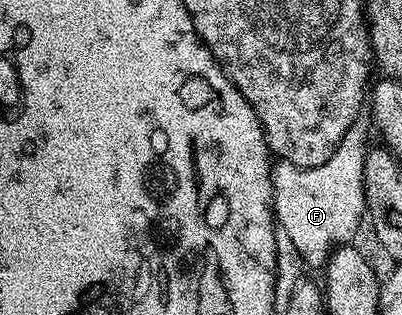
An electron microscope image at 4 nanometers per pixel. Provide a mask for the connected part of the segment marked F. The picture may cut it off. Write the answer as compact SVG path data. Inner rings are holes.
M364 108L345 132L345 138L338 143L337 150L321 166L303 168L280 159L272 165L272 211L276 223L288 232L304 265L310 269L322 269L338 245L356 239L354 236L366 213L364 162L372 130L370 111Z

